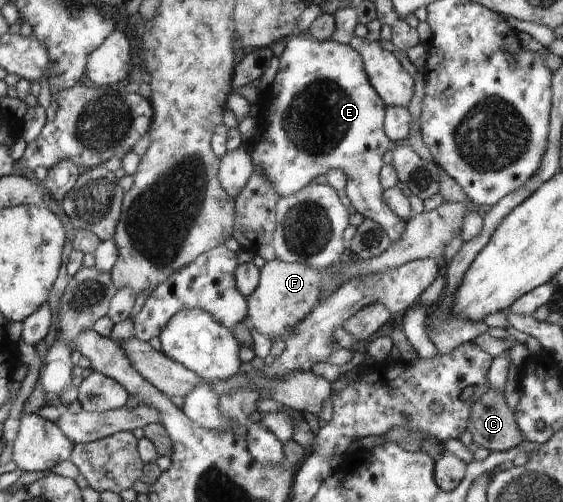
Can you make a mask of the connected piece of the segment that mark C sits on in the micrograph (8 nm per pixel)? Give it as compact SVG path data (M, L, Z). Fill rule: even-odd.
M489 385L484 396L472 406L468 421L467 430L473 442L490 453L511 450L525 440L503 392Z

